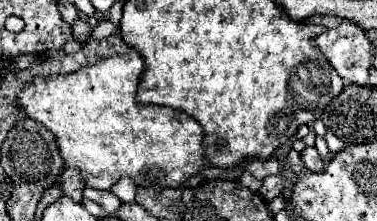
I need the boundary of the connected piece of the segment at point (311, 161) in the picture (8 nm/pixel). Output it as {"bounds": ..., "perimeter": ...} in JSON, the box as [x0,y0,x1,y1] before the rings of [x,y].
{"bounds":[300,146,324,172],"perimeter":[[[314,146],[312,148],[304,148],[300,152],[300,158],[302,158],[304,168],[308,172],[320,172],[324,168],[324,162],[322,162],[322,158],[320,158],[320,154],[318,154],[318,150]]]}

